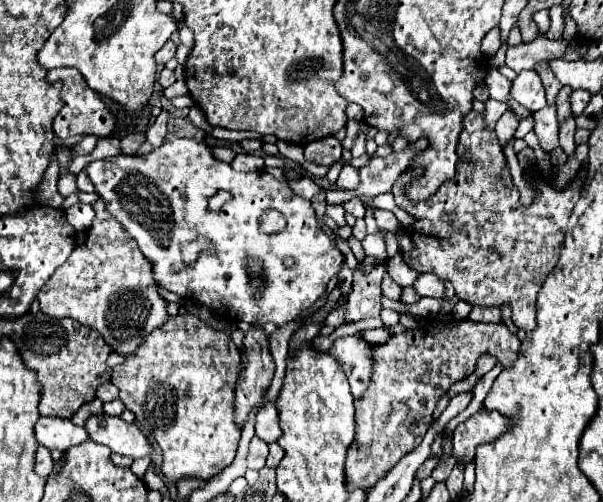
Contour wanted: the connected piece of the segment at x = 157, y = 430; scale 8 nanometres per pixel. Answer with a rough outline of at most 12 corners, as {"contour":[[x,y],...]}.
{"contour":[[169,317],[113,367],[161,475],[209,481],[241,437],[241,357]]}

